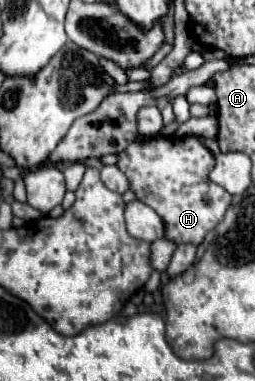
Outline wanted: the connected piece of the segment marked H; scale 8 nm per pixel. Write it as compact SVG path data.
M169 135L151 141L133 141L117 157L117 167L127 175L129 189L135 193L137 201L157 211L165 223L165 239L175 245L199 245L223 219L227 205L231 205L231 195L207 177L213 167L213 155L197 135Z

